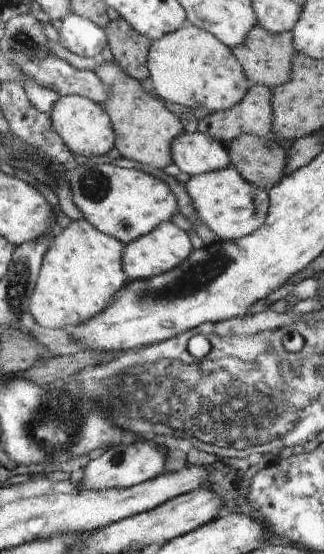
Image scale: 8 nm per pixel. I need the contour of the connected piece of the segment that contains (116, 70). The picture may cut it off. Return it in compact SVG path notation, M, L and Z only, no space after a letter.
M103 59L98 61L99 65L93 71L109 89L109 97L102 108L111 120L115 132L115 149L125 159L139 161L143 165L156 168L157 171L173 164L171 141L185 132L179 117L167 109L161 99L157 99L155 95L153 97L150 91L147 92L142 87L141 81L127 75L117 63L112 64L111 61Z

